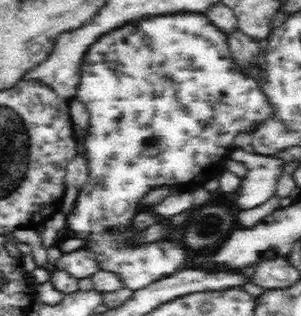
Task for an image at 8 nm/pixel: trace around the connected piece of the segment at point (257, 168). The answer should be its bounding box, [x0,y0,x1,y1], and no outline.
[229,147,282,209]

